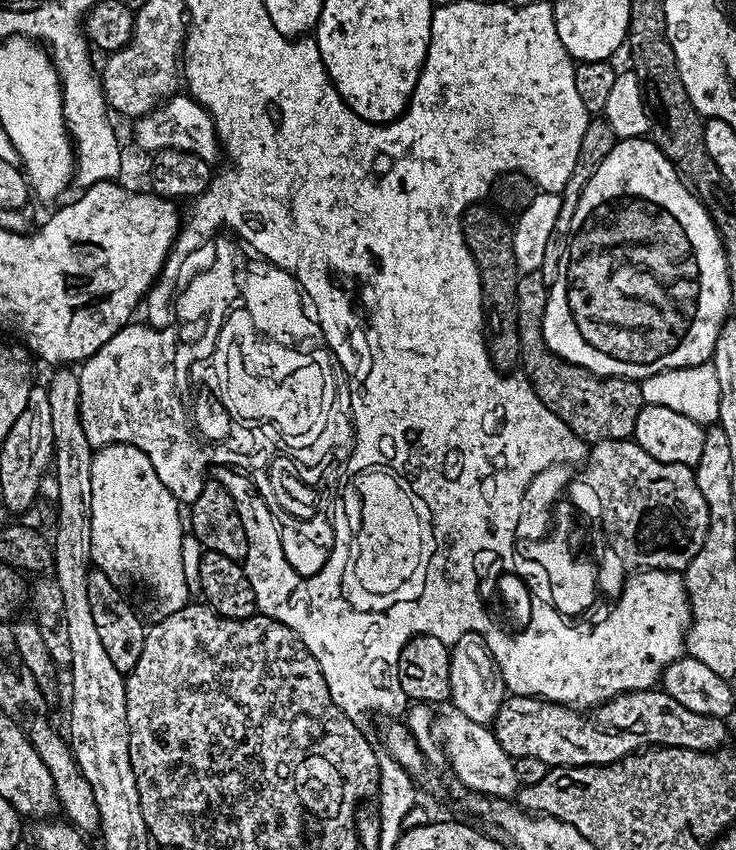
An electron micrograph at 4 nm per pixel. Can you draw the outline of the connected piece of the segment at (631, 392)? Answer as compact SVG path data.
M525 272L518 282L518 342L520 343L520 364L523 375L534 386L538 398L579 440L594 445L600 440L626 440L632 436L634 426L638 422L638 414L644 409L644 399L639 383L634 380L624 380L620 376L595 376L585 368L566 362L560 356L555 356L544 341L544 315L548 301L548 287L542 282L539 272Z

